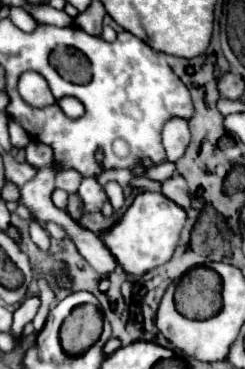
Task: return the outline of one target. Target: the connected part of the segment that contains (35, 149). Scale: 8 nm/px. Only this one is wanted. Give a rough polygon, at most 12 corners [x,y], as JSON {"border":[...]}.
{"border":[[32,141],[26,161],[34,167],[54,163],[52,147]]}

